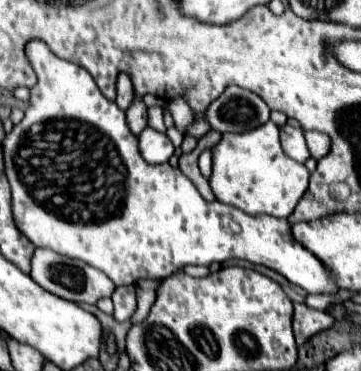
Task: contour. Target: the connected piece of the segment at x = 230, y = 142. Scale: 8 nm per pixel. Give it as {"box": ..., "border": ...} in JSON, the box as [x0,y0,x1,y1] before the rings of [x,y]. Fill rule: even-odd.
{"box":[209,121,309,219],"border":[[[267,121],[265,125],[261,125],[259,129],[251,129],[247,133],[225,133],[219,141],[217,147],[213,147],[213,175],[209,179],[211,189],[215,193],[215,197],[221,203],[233,205],[249,215],[273,215],[279,219],[287,219],[297,201],[303,197],[303,193],[307,191],[309,185],[309,173],[305,169],[305,165],[289,159],[279,143],[279,127],[273,121]]]}

